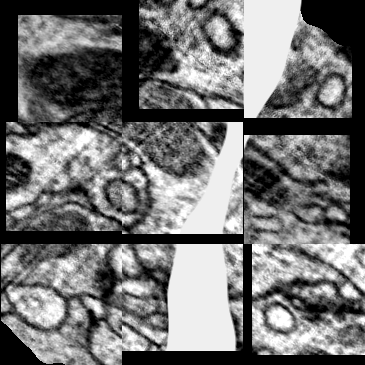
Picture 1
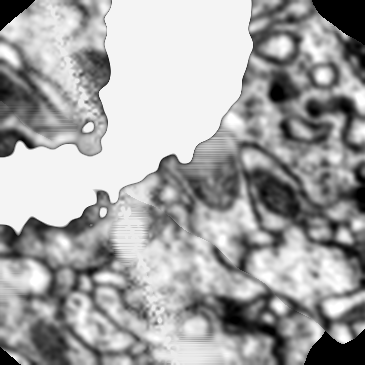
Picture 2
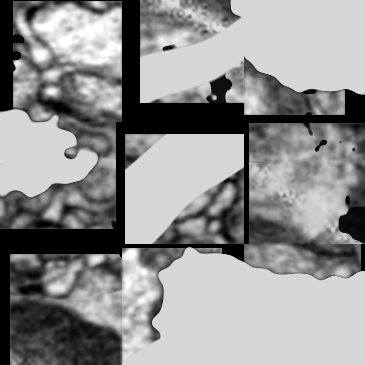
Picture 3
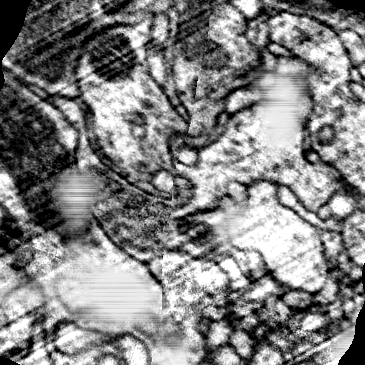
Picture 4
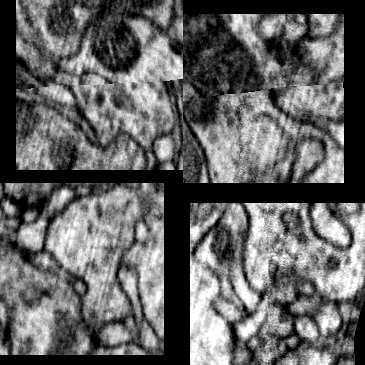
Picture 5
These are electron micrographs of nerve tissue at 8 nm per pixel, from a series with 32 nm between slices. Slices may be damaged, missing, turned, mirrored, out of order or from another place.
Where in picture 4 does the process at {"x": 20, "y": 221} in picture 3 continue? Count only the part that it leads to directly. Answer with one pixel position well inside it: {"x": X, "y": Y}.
{"x": 296, "y": 299}

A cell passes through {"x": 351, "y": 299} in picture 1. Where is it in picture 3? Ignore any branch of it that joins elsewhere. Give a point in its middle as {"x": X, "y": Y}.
{"x": 51, "y": 75}

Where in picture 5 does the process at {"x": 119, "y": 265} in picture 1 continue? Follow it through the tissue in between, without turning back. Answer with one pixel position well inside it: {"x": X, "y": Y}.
{"x": 62, "y": 196}

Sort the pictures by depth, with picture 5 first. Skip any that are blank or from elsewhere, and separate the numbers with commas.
5, 4, 3, 2, 1

